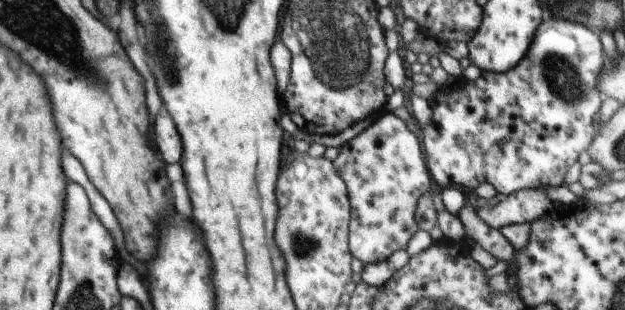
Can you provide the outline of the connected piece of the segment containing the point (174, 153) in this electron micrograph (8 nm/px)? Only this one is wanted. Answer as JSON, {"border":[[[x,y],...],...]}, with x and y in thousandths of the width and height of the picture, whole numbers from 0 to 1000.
{"border":[[[264,355],[248,387],[248,458],[258,510],[267,529],[280,529],[290,516],[290,445],[283,432],[283,413],[277,406],[274,374]]]}

